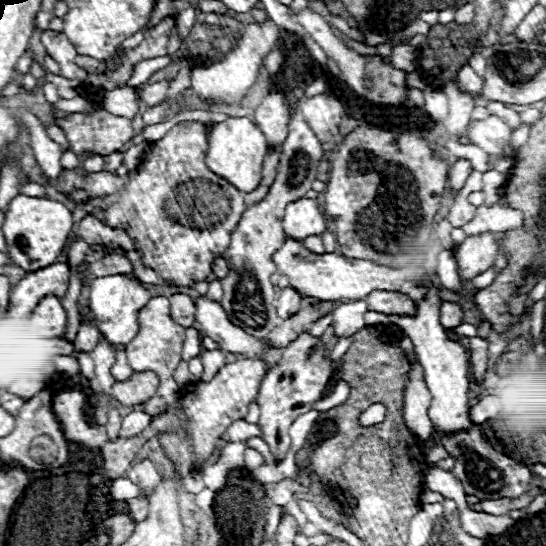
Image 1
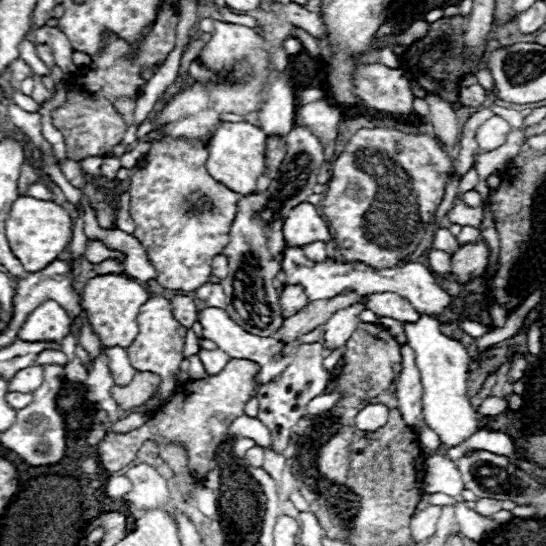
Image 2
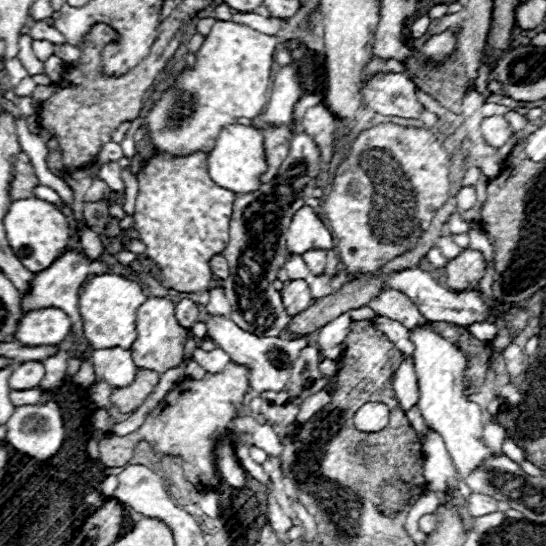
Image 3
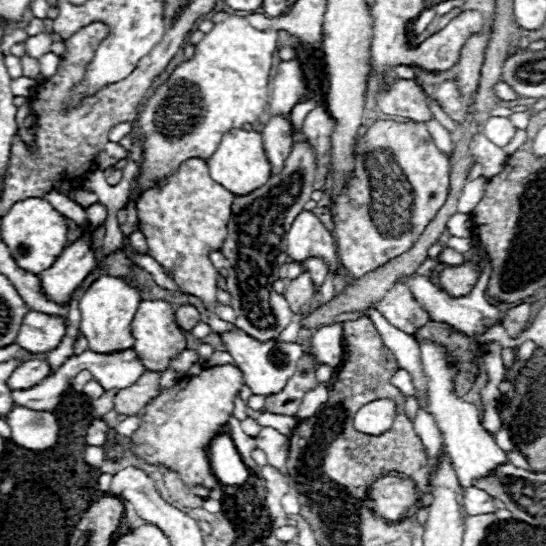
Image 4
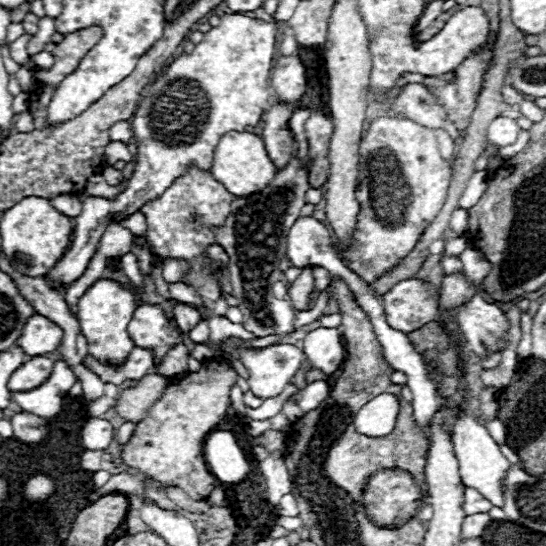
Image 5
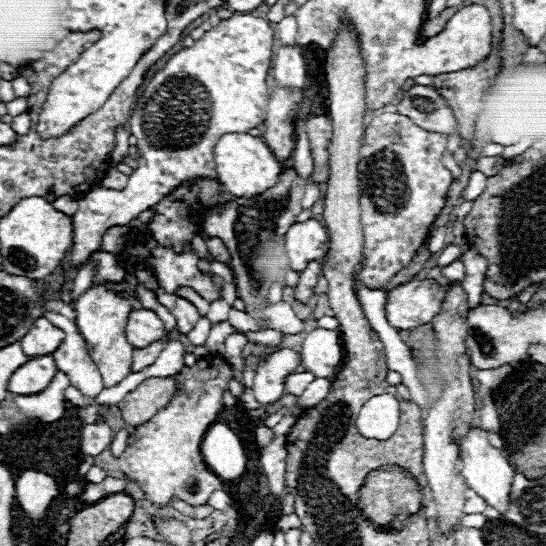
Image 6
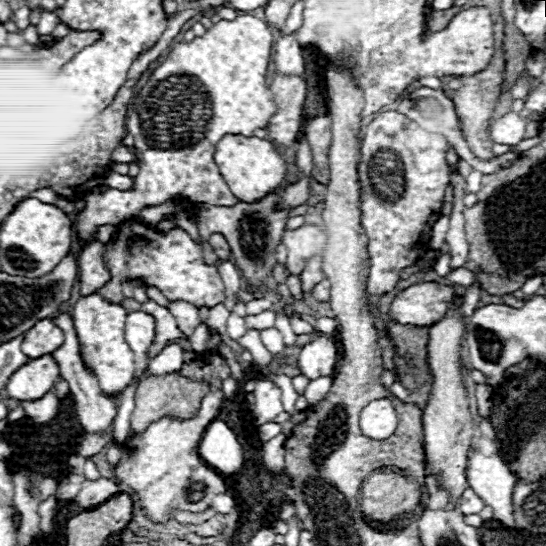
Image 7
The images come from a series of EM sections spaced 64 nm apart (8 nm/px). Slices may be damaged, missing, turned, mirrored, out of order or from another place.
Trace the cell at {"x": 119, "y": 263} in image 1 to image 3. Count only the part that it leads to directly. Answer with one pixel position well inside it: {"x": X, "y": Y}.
{"x": 61, "y": 286}

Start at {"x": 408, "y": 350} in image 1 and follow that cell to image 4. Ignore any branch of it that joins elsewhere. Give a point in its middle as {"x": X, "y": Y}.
{"x": 402, "y": 380}

